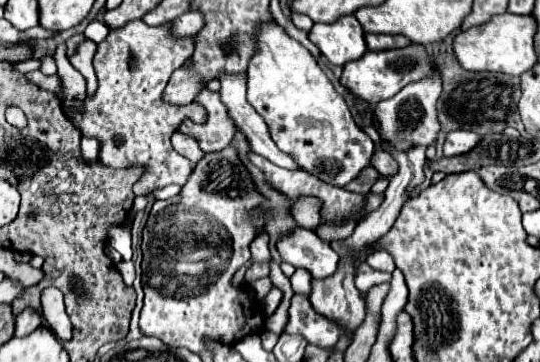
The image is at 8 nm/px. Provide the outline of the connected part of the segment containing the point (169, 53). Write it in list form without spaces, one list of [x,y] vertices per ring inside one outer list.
[[[134,21],[134,23],[126,23],[126,27],[120,27],[118,31],[110,31],[108,37],[98,45],[93,64],[96,77],[98,77],[98,89],[94,95],[86,95],[84,99],[84,107],[80,111],[72,111],[66,109],[68,119],[74,123],[74,127],[80,129],[82,137],[92,137],[100,141],[100,153],[98,153],[98,161],[106,167],[114,167],[114,169],[126,169],[126,167],[142,167],[144,173],[140,175],[140,179],[134,183],[134,193],[136,195],[146,195],[152,193],[160,187],[166,187],[170,183],[176,185],[184,185],[190,175],[192,175],[192,163],[178,155],[172,145],[170,145],[170,137],[172,133],[180,127],[180,123],[184,119],[192,119],[198,123],[206,121],[206,109],[202,105],[184,105],[184,107],[176,107],[176,105],[166,105],[162,101],[162,91],[170,79],[170,75],[194,53],[194,45],[192,45],[192,37],[186,39],[176,39],[170,35],[168,27],[148,27],[142,21]]]

